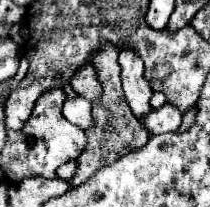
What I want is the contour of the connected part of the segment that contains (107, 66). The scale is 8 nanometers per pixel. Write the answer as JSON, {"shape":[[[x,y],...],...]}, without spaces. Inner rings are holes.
{"shape":[[[105,44],[101,48],[101,52],[97,52],[91,58],[91,64],[95,66],[97,76],[103,84],[103,96],[93,102],[93,120],[95,120],[95,124],[93,124],[93,128],[89,128],[85,132],[87,134],[87,146],[85,146],[81,158],[77,160],[77,166],[79,166],[77,174],[69,180],[73,186],[79,186],[79,184],[87,182],[87,178],[93,176],[97,170],[101,170],[101,166],[111,166],[113,162],[117,162],[117,158],[121,158],[121,156],[125,156],[133,150],[139,150],[149,140],[149,132],[133,116],[133,112],[129,110],[129,106],[125,102],[121,78],[119,78],[121,66],[117,66],[117,50],[111,44]]]}

